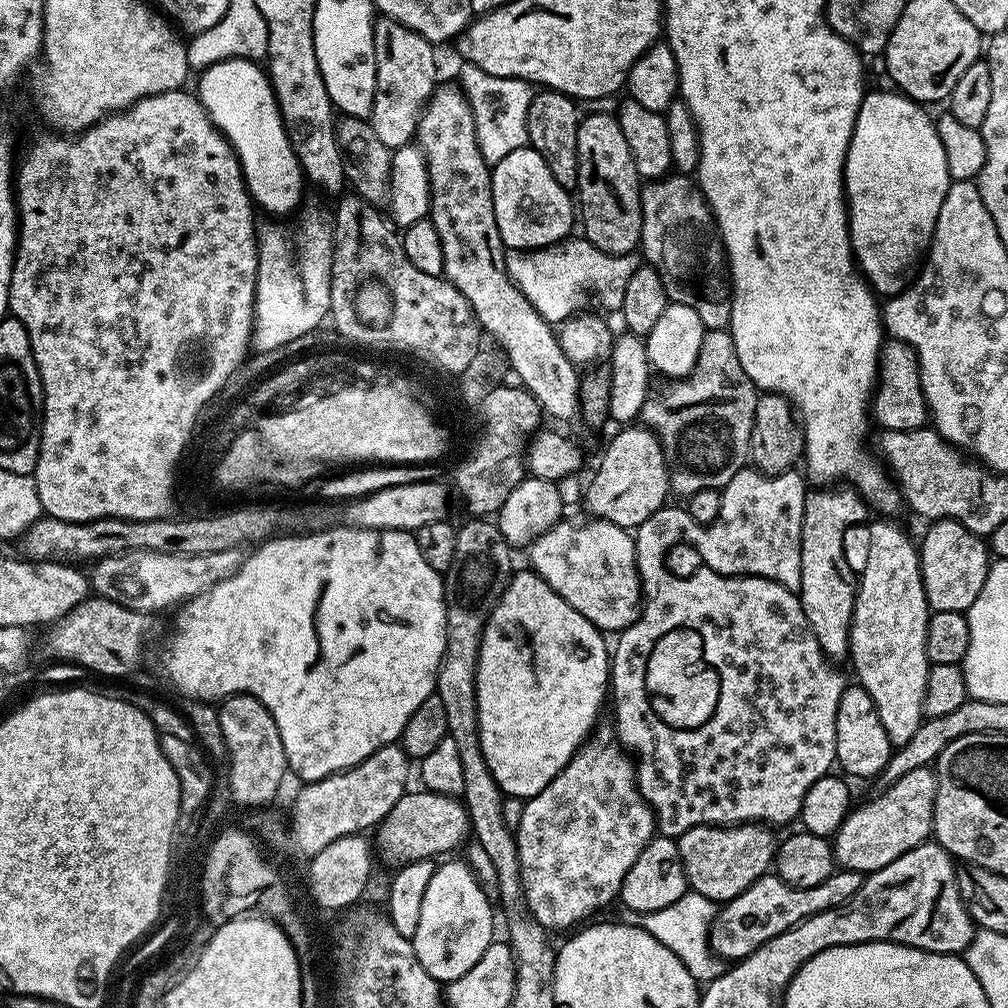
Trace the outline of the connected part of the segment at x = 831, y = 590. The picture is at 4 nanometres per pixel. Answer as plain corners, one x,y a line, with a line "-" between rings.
816,486
809,491
804,503
804,521
802,522
802,582
800,583
799,598
802,610
806,610
806,618
822,646
822,650
833,662
849,655
848,635
852,630
852,615
856,605
856,590
858,576
852,572
852,564
844,553
844,539
855,524
860,524
867,518
870,508
862,499
859,492
851,486

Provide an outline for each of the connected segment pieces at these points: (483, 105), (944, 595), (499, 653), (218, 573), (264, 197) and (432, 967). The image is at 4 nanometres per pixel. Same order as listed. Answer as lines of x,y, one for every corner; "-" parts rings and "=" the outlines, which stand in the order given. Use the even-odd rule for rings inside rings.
465,63
463,67
458,83
464,89
470,102
470,110
474,114
478,150
482,150
482,158
486,158
489,166
494,166
499,160
506,158
506,154
514,154
514,150
528,144
526,114
530,114
534,88
526,80
488,74
486,70
473,64
=
933,520
927,525
924,541
919,541
920,573
932,612
967,613
974,598
982,594
990,563
990,549
985,537
974,534
957,520
=
525,570
517,571
500,600
489,614
488,621
482,634
478,666
476,667
476,701
478,702
478,730
482,742
482,754
486,757
486,766
490,766
490,774
494,774
494,782
498,782
501,792
507,796
527,798
537,796
546,786
550,786
558,773
574,758
574,754
584,745
584,741
592,735
597,727
596,719
600,716
600,707
606,704
606,697
610,692
610,644
607,644
605,633
596,628
574,610
574,606
567,604
560,595
545,582
538,573
=
240,548
218,550
218,554
162,554
154,550
134,550
104,556
91,565
90,586
99,595
135,612
157,614
193,600
210,586
222,582
240,568
245,553
=
223,60
203,69
199,76
200,81
194,87
195,95
213,126
235,150
253,205
280,216
295,213
305,199
306,177
284,128
276,92
267,71
255,60
=
448,858
437,867
426,895
422,898
422,915
418,930
414,930
411,942
418,954
418,962
438,982
462,978
470,966
486,954
494,942
492,936
493,901
488,900
484,887
463,859

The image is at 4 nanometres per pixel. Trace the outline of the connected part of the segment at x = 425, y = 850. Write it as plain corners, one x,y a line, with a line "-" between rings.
409,790
405,792
402,798
398,798
394,810
390,810
390,814
386,814
386,818
375,829
375,851
378,853
379,859
381,856
386,863
392,864
391,866
409,864
410,862
418,862
419,860
447,857
449,854
455,853
452,851
460,843
463,845
469,839
470,823
468,821
468,810
464,806
463,799
455,796
447,796
446,794
438,794
437,792
429,792
427,790
419,791

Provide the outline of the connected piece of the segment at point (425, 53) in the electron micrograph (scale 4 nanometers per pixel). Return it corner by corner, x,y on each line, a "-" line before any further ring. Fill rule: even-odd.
380,16
374,26
374,62
376,63
376,93
370,123
374,134
393,150
413,143
420,115
428,99
438,87
436,80
437,49
422,34
402,26
389,16

